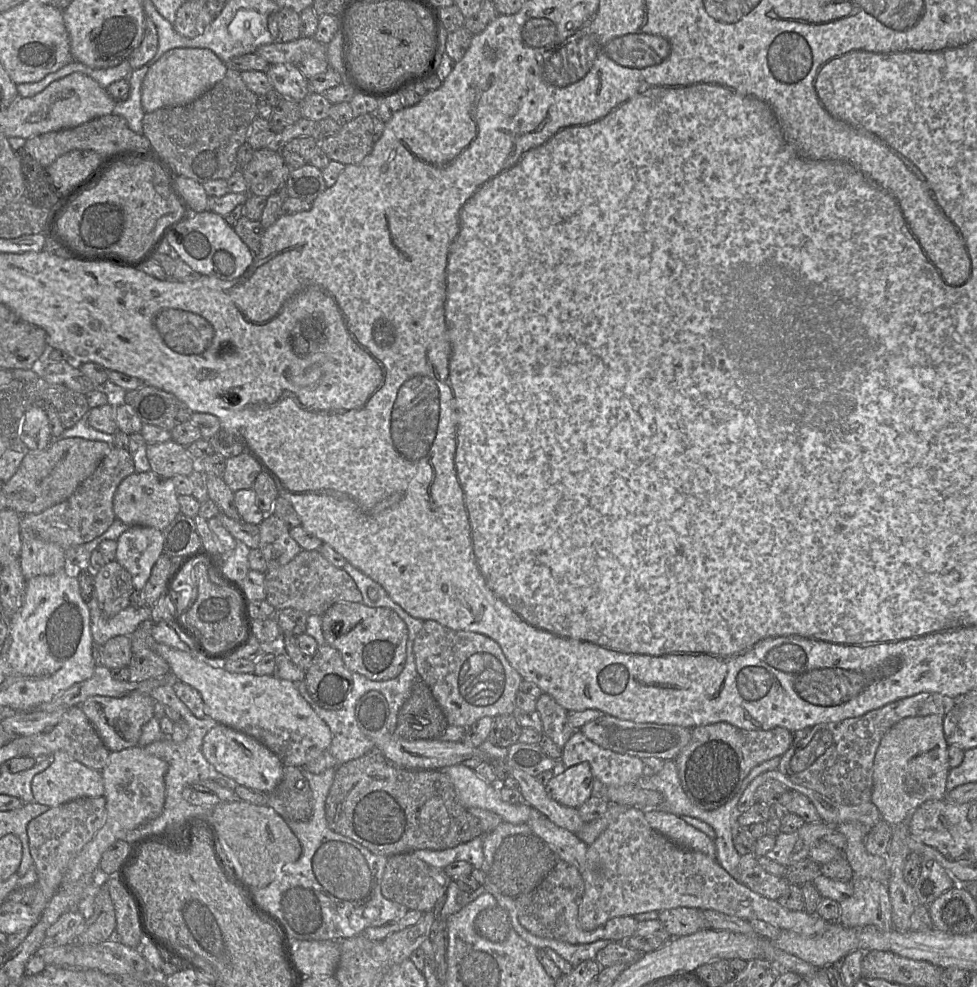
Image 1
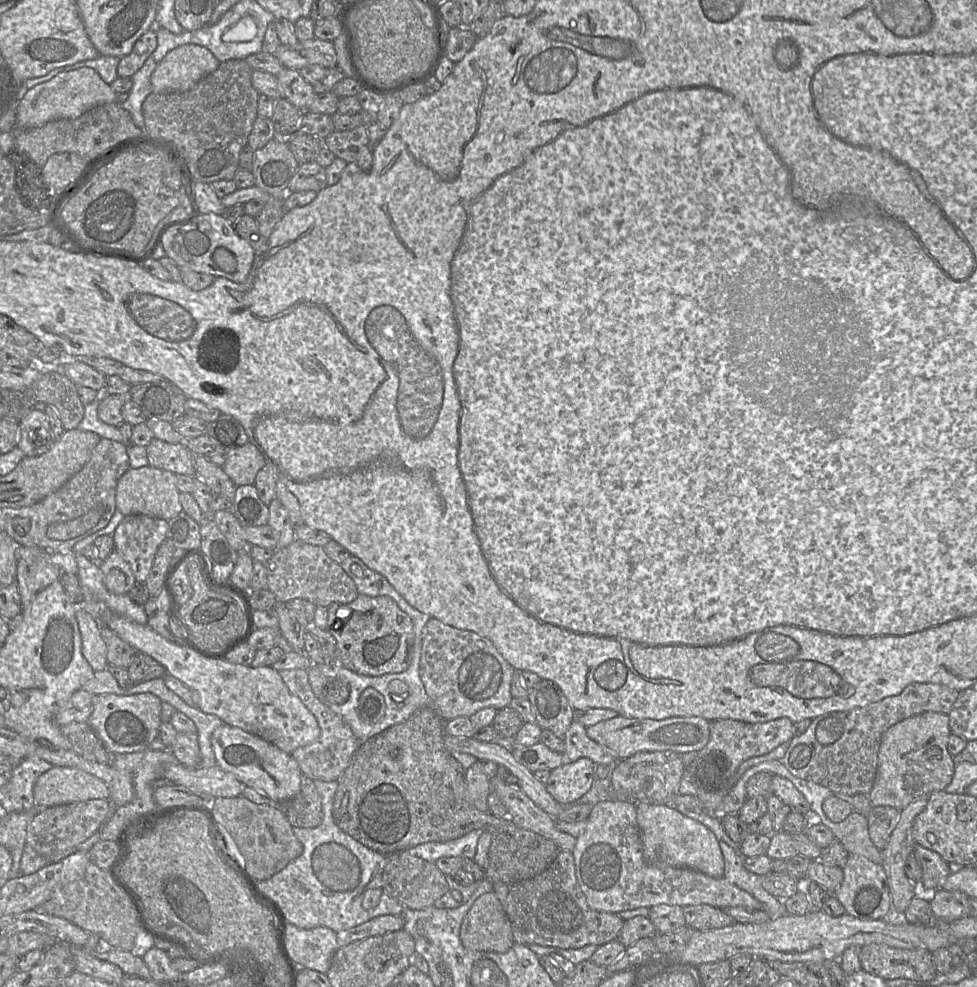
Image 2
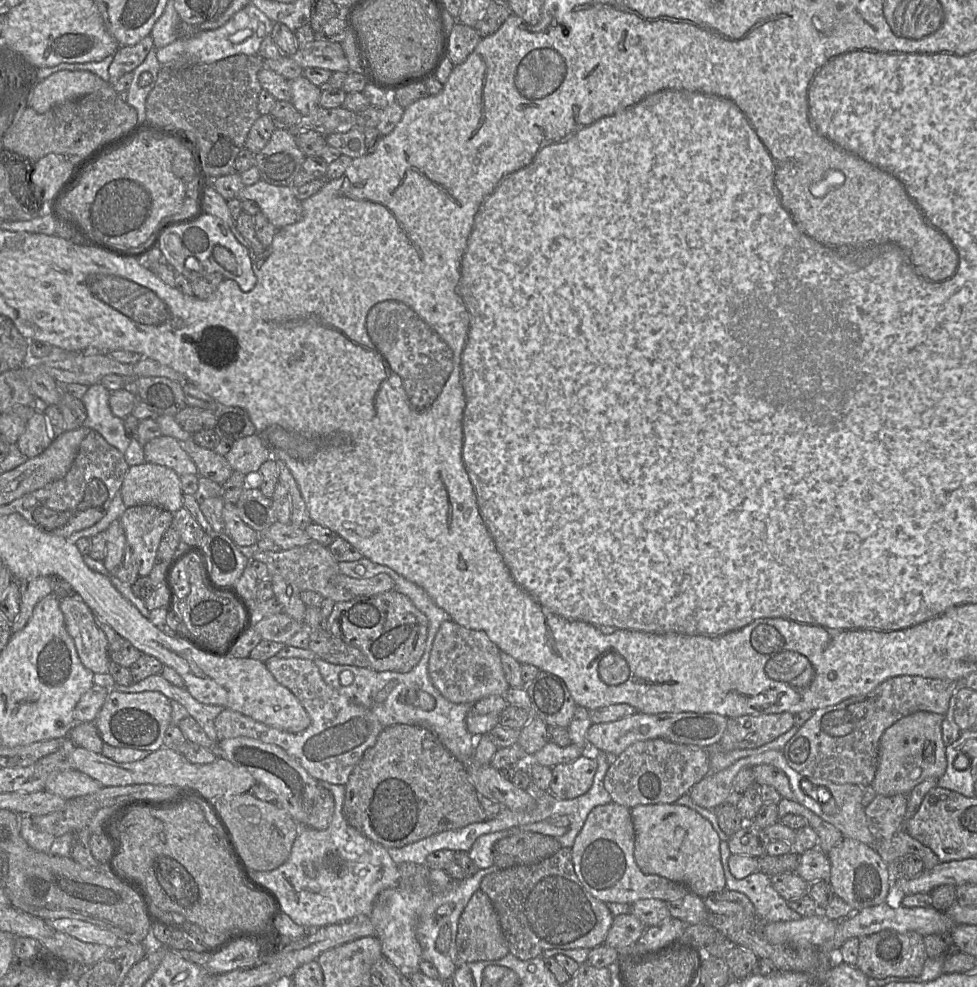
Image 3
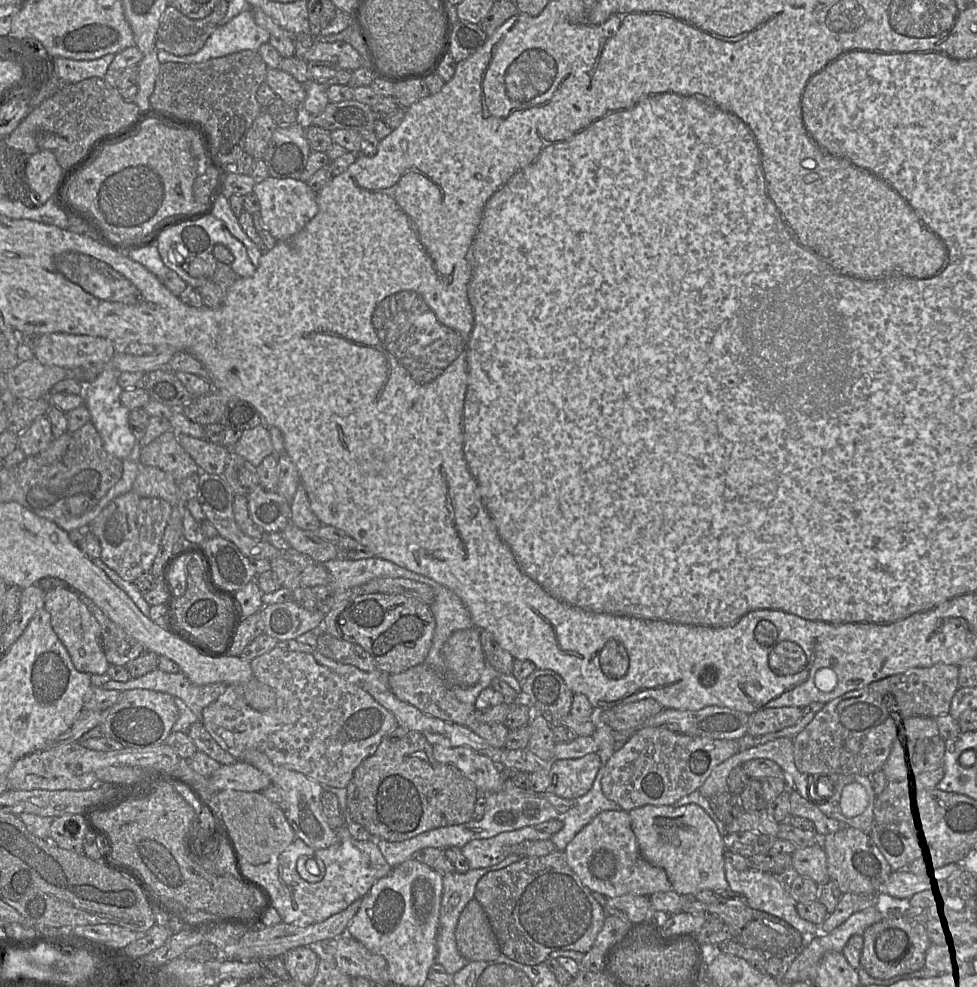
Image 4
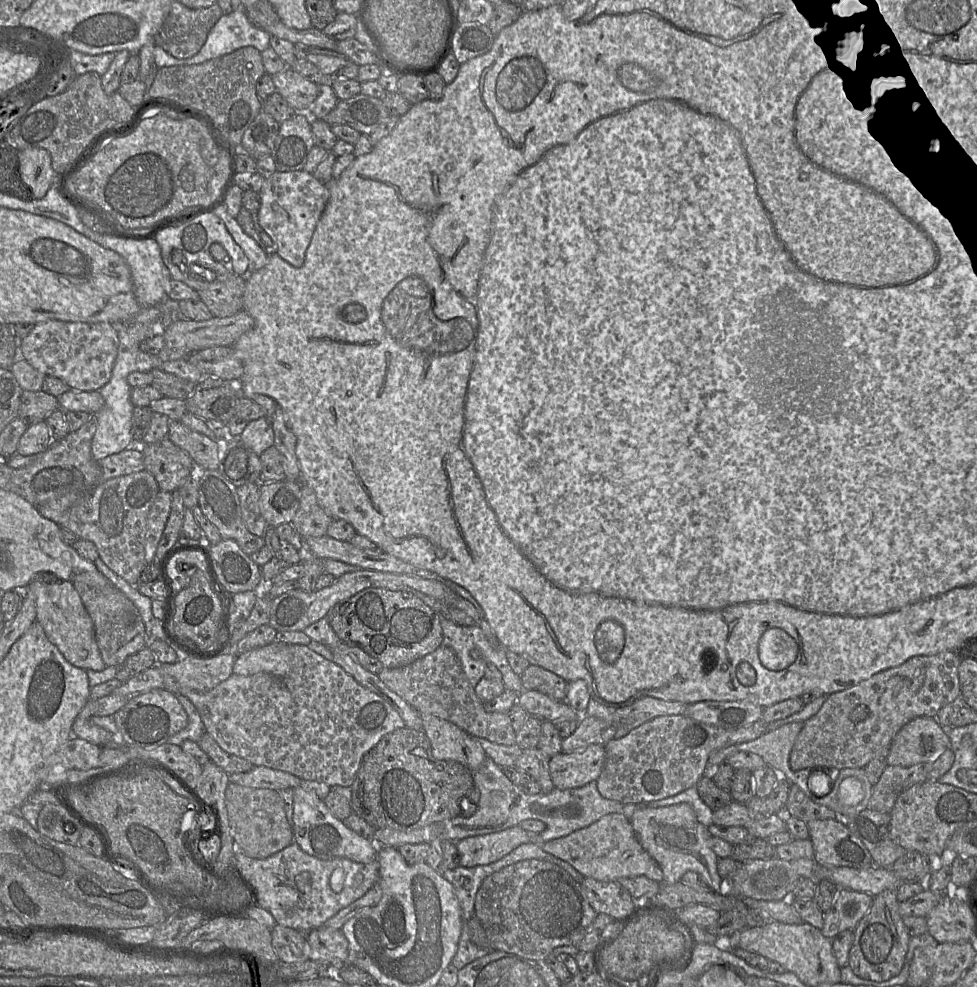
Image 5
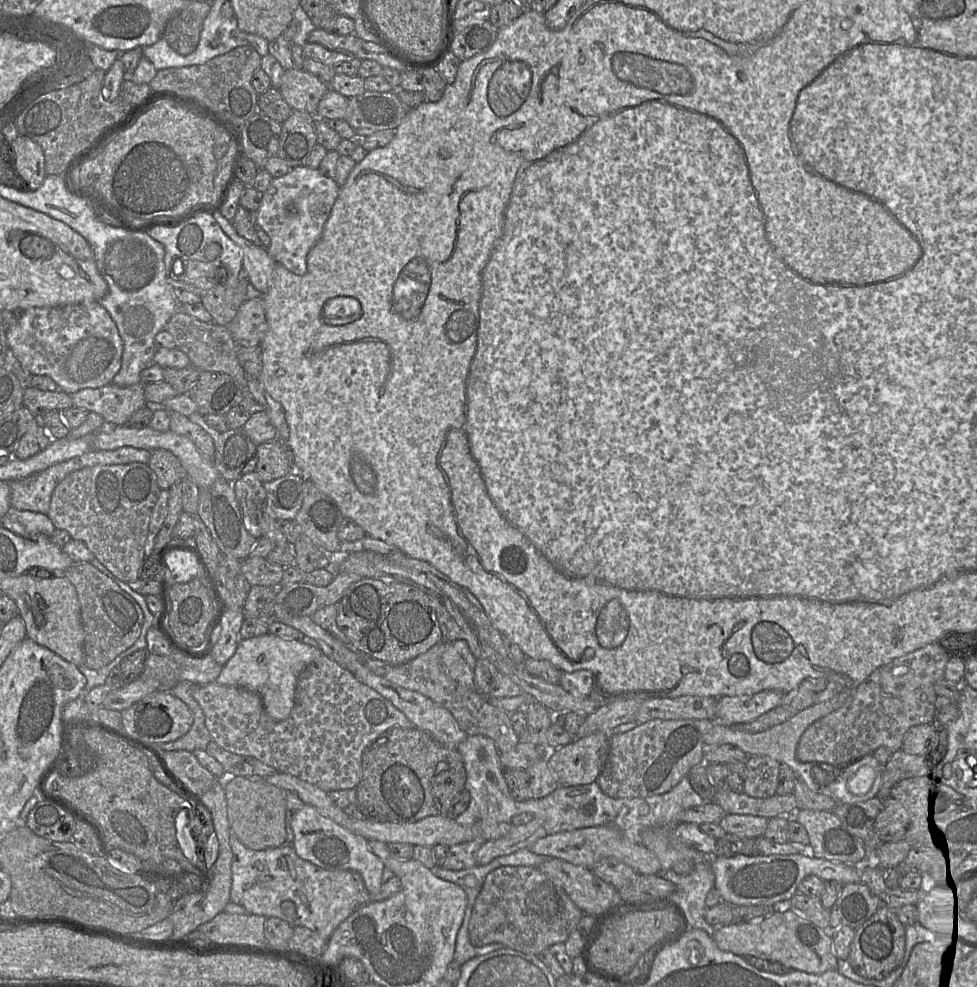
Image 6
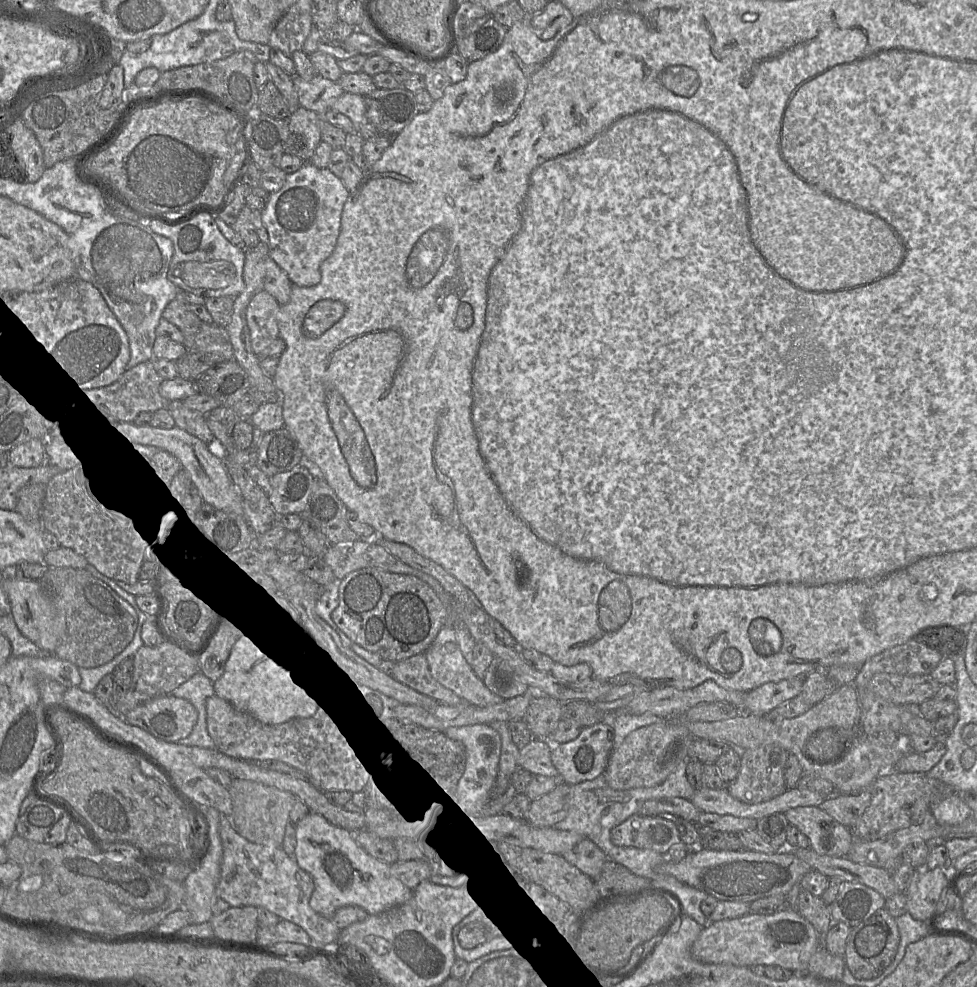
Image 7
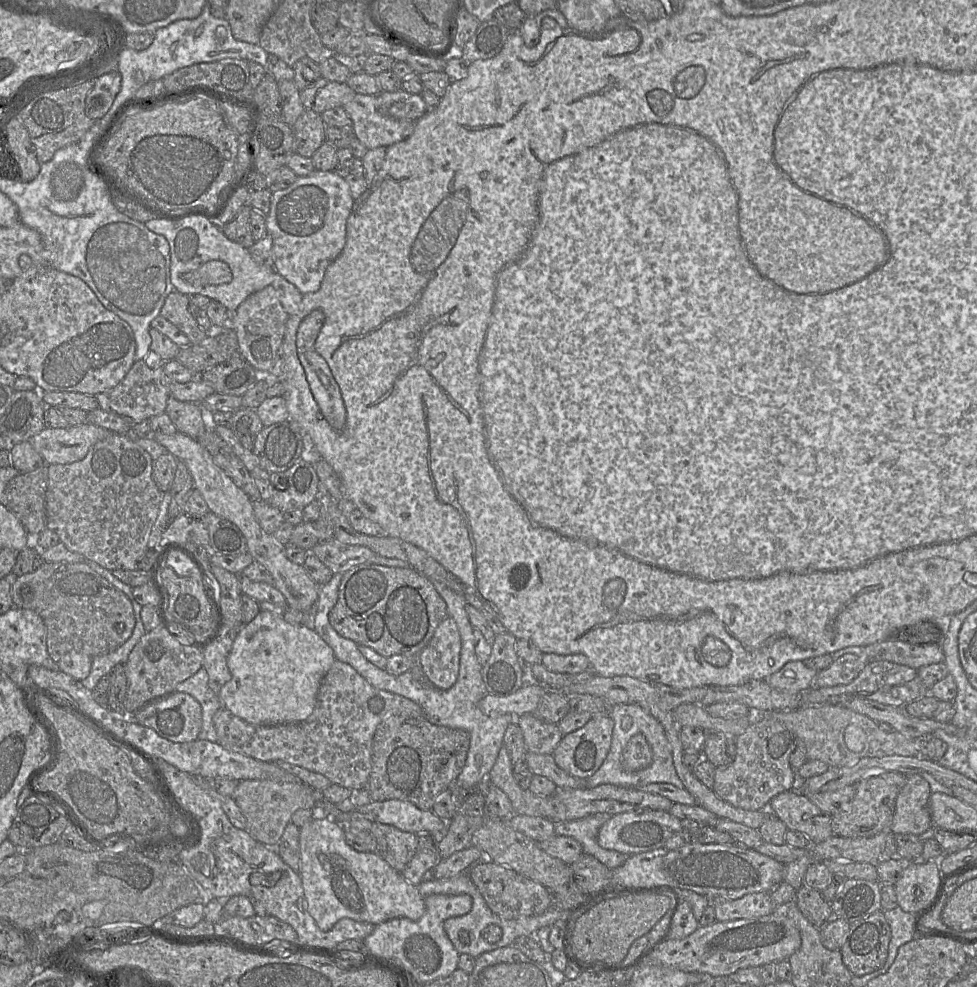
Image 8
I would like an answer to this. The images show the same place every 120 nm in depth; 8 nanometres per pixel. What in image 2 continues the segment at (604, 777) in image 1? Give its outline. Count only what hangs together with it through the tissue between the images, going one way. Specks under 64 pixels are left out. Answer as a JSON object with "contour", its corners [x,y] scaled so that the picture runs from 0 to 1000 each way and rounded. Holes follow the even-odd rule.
{"contour":[[[589,728],[582,736],[577,746],[579,770],[583,773],[594,768],[602,768],[610,775],[633,772],[633,768],[626,760],[601,746],[600,738]]]}

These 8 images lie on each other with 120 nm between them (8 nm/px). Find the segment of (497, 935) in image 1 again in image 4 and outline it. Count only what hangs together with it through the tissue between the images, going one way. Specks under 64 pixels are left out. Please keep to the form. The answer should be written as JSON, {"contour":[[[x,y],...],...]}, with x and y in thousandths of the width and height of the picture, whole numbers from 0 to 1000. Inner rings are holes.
{"contour":[[[487,910],[472,925],[466,947],[469,963],[479,975],[504,974],[514,967],[501,930]]]}

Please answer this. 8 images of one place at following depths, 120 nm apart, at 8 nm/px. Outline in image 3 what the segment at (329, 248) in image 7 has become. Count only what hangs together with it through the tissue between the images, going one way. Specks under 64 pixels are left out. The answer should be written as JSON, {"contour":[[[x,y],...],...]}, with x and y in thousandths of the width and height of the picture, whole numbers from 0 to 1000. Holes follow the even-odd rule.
{"contour":[[[266,180],[259,187],[250,188],[242,201],[261,204],[284,232],[303,226],[309,221],[309,204],[296,188],[281,188]]]}

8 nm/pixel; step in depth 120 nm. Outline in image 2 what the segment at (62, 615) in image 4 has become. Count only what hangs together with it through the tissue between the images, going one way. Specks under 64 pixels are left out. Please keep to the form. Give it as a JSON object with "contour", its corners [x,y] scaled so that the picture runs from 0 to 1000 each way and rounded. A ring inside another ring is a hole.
{"contour":[[[80,615],[77,621],[83,643],[83,660],[94,678],[110,678],[110,656],[102,641],[102,632],[87,617]]]}

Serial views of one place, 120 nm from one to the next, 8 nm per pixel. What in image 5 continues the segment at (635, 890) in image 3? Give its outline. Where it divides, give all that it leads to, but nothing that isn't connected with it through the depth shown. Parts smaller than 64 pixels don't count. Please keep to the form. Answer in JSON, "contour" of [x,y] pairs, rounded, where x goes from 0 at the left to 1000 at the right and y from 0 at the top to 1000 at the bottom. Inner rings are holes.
{"contour":[[[635,824],[621,825],[599,839],[556,854],[554,859],[581,873],[599,890],[632,894],[636,890],[660,888],[675,896],[679,895],[676,877],[654,854],[646,831]]]}

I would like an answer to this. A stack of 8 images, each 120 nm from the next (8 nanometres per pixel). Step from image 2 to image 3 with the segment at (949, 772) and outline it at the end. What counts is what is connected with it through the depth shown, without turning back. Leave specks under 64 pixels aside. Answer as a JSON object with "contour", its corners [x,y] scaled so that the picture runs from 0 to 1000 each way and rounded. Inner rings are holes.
{"contour":[[[939,720],[916,732],[907,739],[901,749],[899,761],[899,774],[893,798],[898,805],[914,806],[917,804],[928,805],[938,795],[950,788],[961,789],[968,780],[968,756],[964,750],[964,732],[967,724],[956,721]]]}

